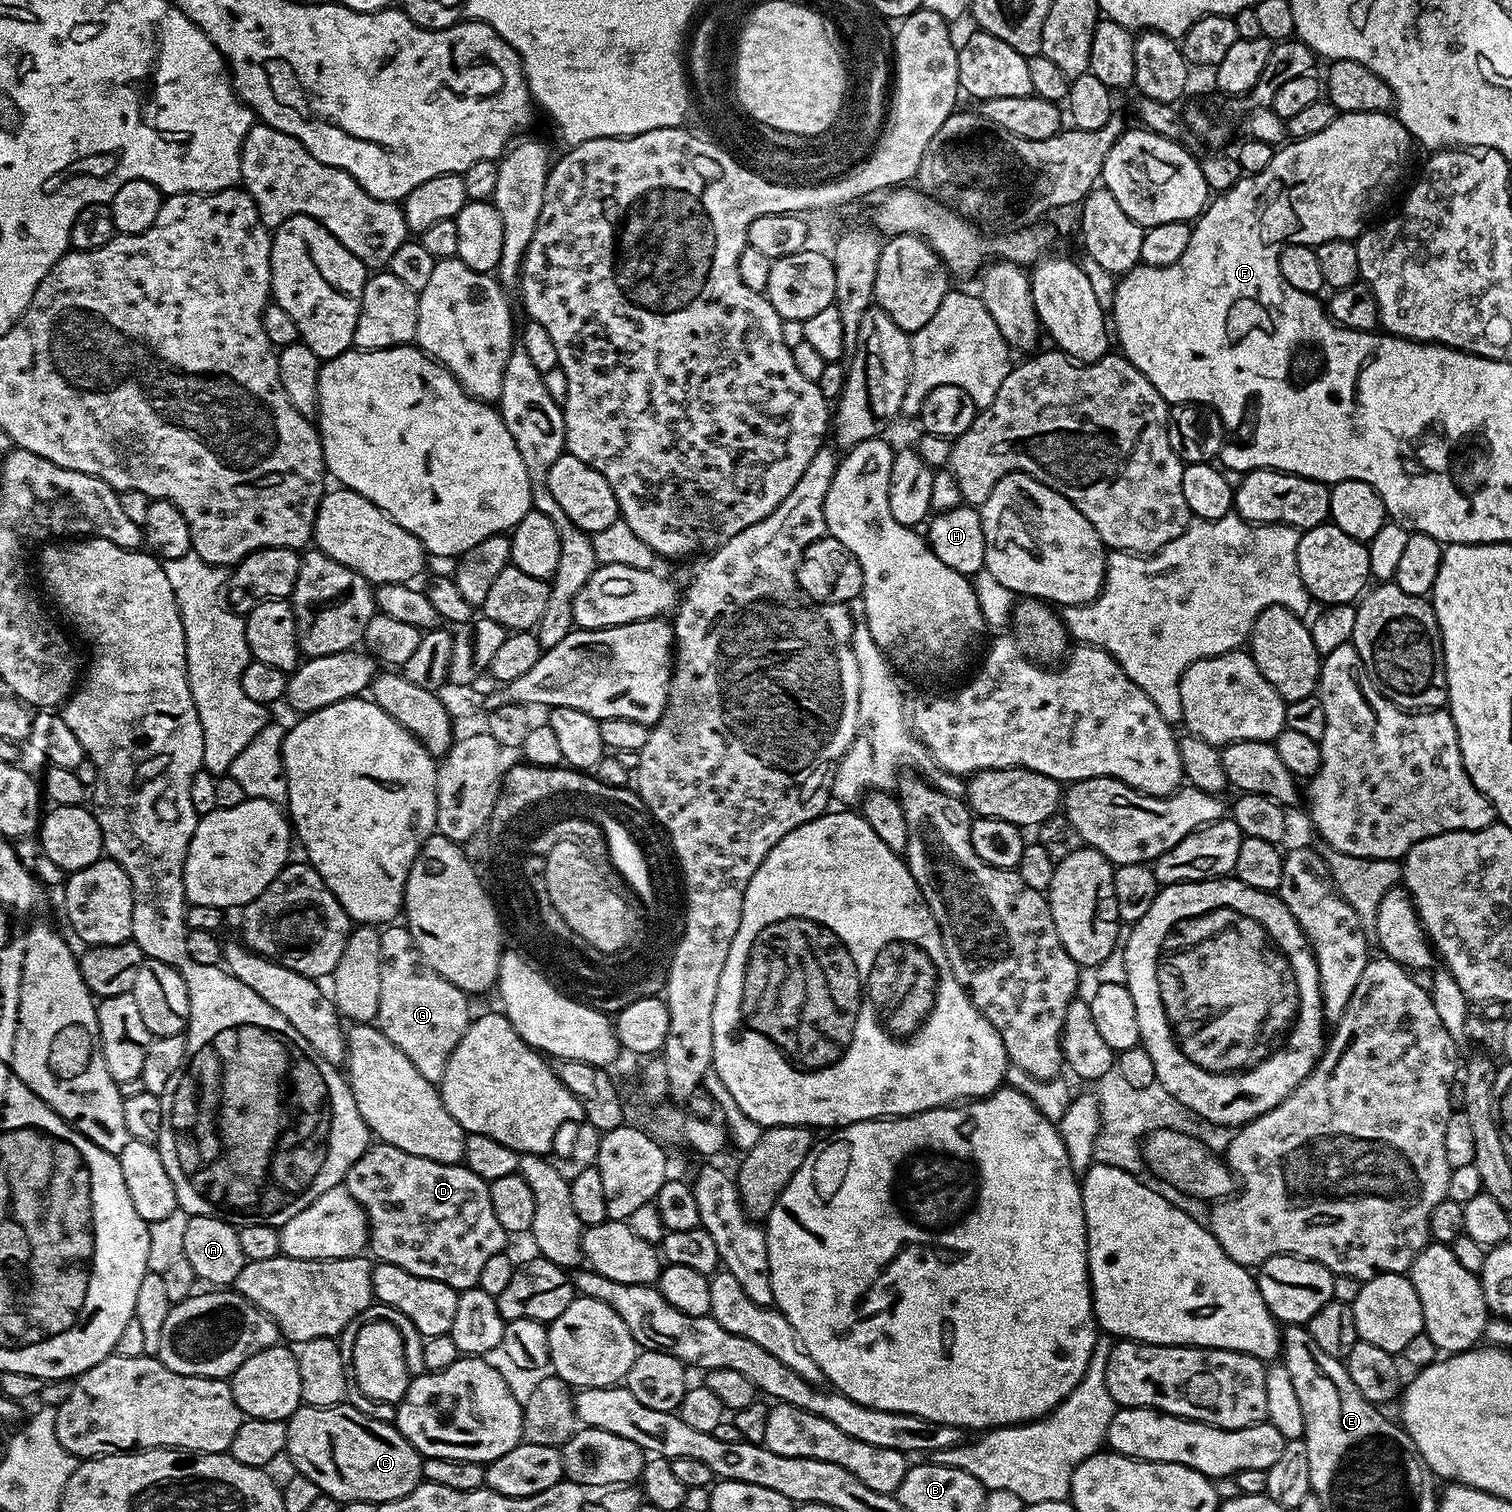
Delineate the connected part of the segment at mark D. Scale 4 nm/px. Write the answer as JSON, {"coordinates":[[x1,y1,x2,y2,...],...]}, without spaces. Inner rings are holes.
{"coordinates":[[376,1142,350,1166,342,1184,368,1216,371,1255,381,1264,402,1266,402,1270,418,1278,446,1282,446,1286,457,1290,475,1288,486,1261,509,1247,510,1233,498,1222,491,1205,489,1181,471,1172,463,1163,434,1162,418,1154,406,1154,406,1150,398,1150,398,1146]]}

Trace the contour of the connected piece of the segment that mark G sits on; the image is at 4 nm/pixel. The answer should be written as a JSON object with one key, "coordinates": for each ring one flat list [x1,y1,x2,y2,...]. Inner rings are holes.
{"coordinates":[[388,926,380,933,382,942,382,995,374,1024,410,1062,422,1078,438,1082,446,1074,454,1046,462,1042,470,1023,469,997,442,974,438,974,416,949,414,938,407,927]]}

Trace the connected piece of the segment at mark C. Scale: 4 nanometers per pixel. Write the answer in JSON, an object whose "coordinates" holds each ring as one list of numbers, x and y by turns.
{"coordinates":[[341,1402,329,1408,301,1406,288,1417,288,1447,297,1473,320,1487,321,1493,341,1502,369,1500,378,1505,385,1500,397,1500,422,1483,422,1457,395,1423,362,1414,351,1403]]}

